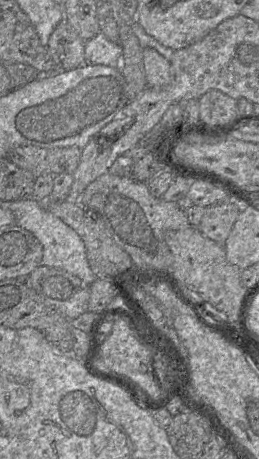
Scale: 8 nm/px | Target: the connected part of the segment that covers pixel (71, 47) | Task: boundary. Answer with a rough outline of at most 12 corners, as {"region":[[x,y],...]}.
{"region":[[63,18],[47,49],[60,70],[86,63],[85,43]]}

